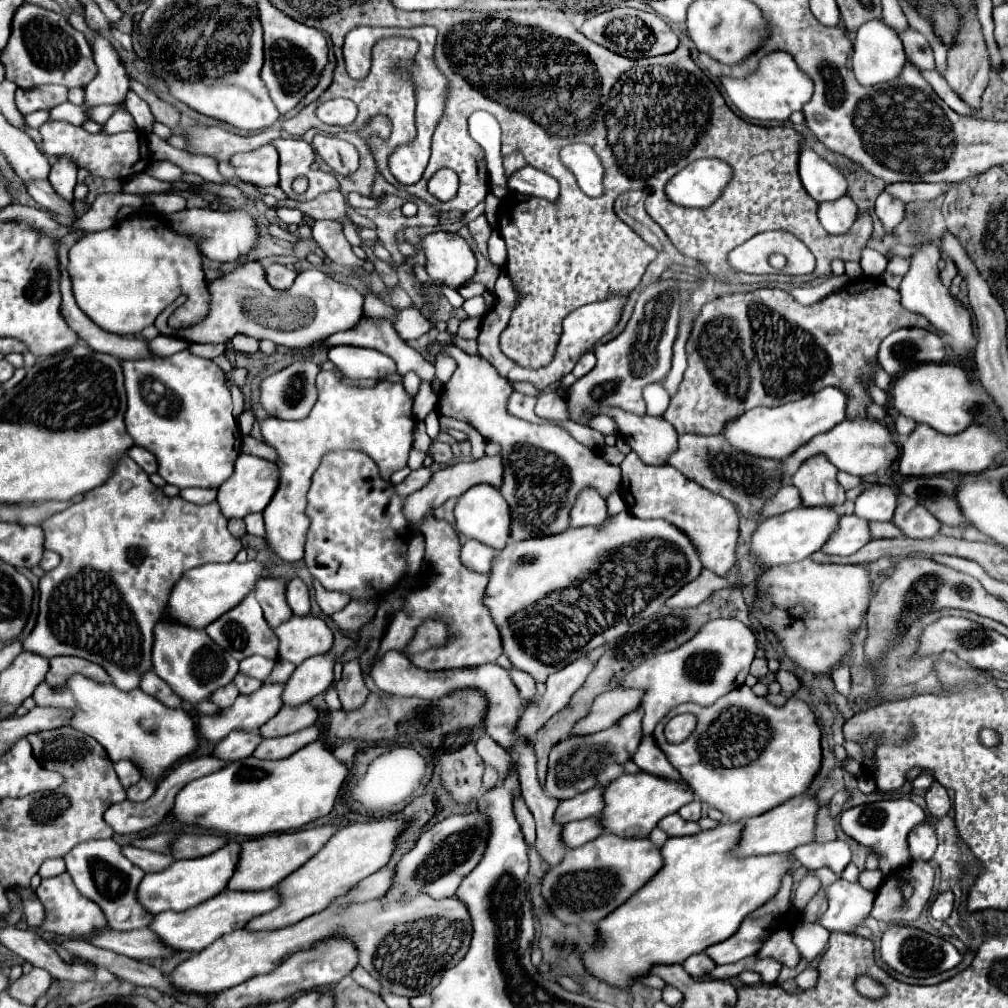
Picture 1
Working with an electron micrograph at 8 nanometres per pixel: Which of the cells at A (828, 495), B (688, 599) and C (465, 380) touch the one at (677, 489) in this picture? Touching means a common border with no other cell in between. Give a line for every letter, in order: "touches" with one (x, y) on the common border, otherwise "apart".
A: apart
B: touches (713, 572)
C: touches (621, 478)

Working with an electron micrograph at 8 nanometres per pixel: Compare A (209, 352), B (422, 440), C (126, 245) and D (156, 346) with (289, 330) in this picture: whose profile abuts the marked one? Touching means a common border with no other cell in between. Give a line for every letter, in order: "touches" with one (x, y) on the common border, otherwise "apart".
A: touches (208, 343)
B: apart
C: touches (209, 297)
D: touches (176, 336)

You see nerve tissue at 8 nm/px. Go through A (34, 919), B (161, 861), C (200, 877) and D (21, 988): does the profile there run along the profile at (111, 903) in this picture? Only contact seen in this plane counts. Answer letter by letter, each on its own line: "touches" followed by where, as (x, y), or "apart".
A: apart
B: touches (131, 862)
C: touches (140, 901)
D: apart

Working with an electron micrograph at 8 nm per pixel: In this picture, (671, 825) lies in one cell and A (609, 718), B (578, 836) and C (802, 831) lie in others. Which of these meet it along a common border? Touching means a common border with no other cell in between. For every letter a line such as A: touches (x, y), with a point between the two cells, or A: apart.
A: apart
B: apart
C: apart

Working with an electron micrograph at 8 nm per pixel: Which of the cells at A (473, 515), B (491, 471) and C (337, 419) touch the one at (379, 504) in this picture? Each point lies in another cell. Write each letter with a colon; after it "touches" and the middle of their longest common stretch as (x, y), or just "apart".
A: apart
B: touches (404, 514)
C: touches (311, 484)

